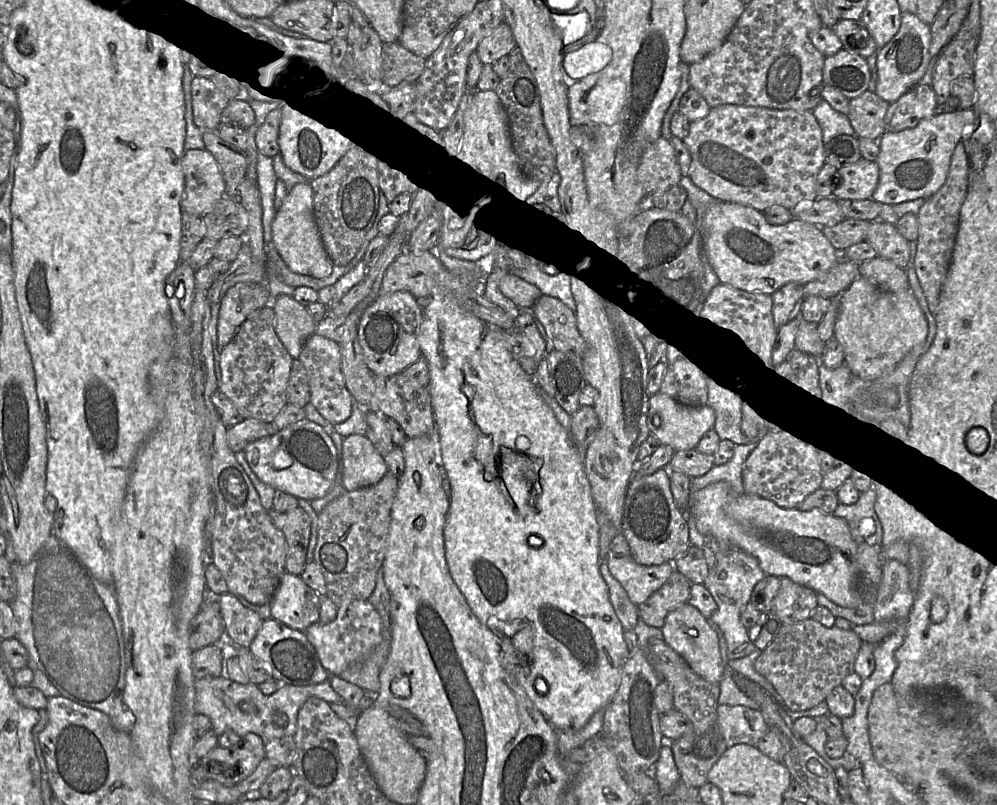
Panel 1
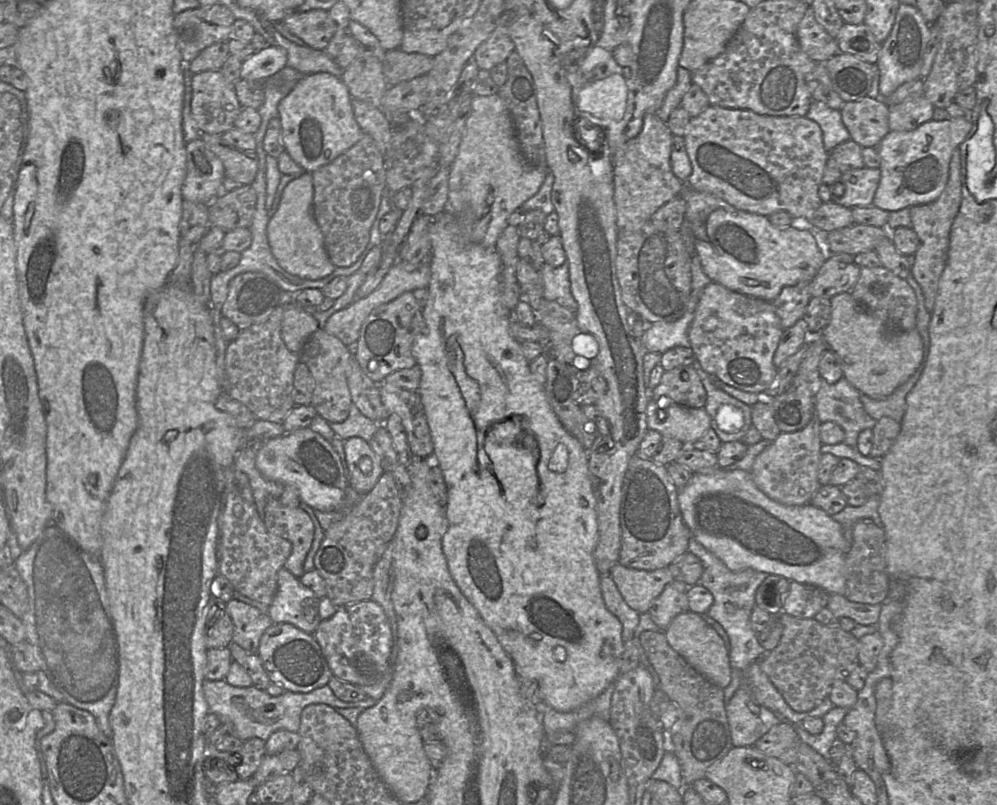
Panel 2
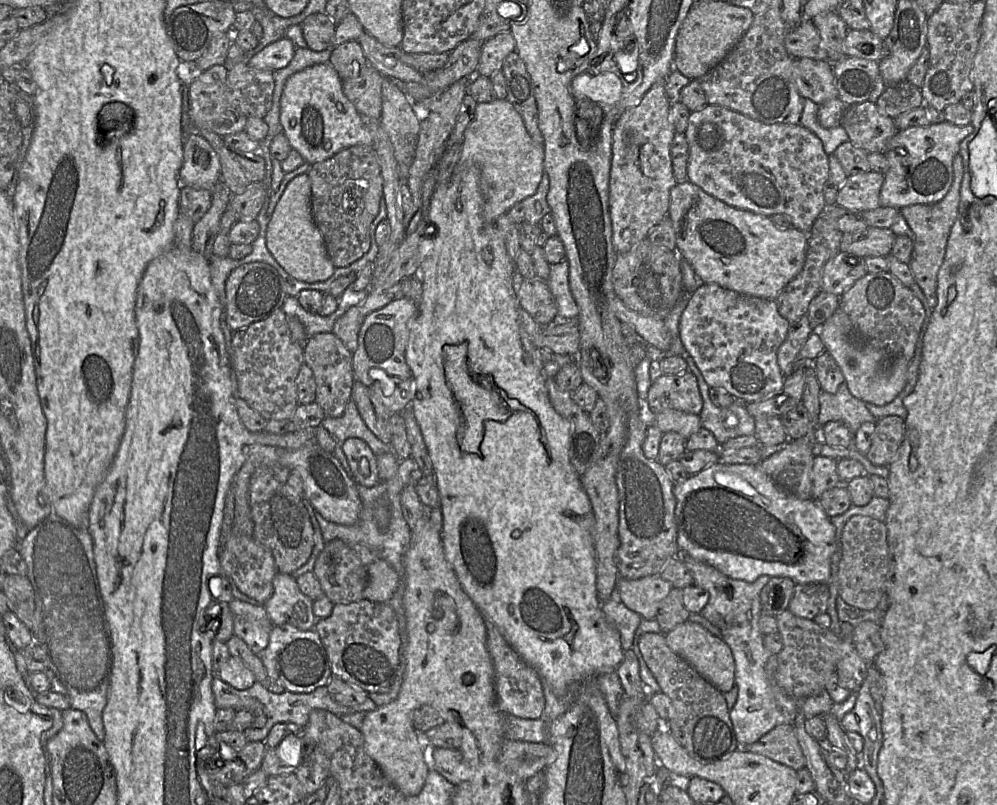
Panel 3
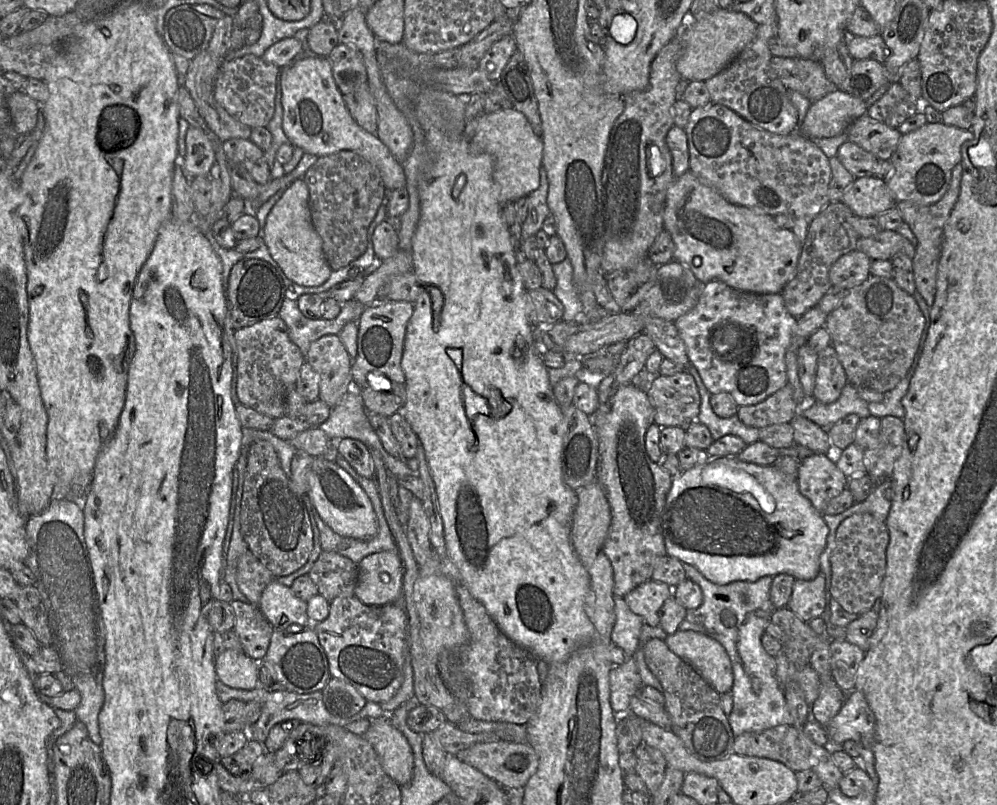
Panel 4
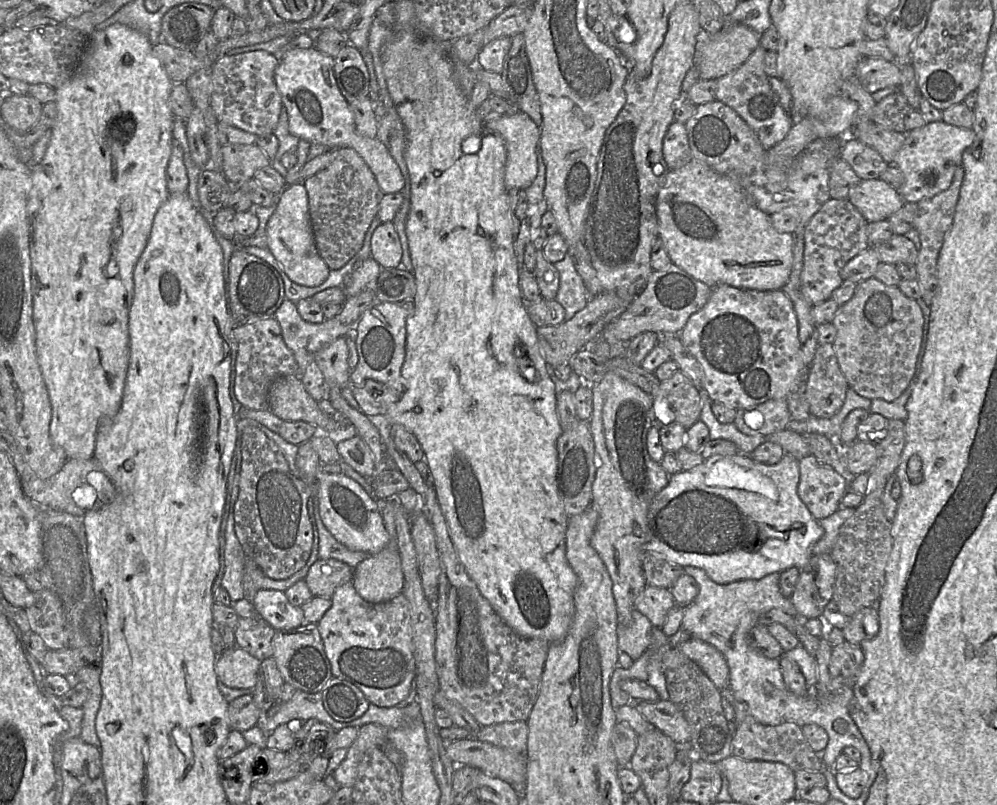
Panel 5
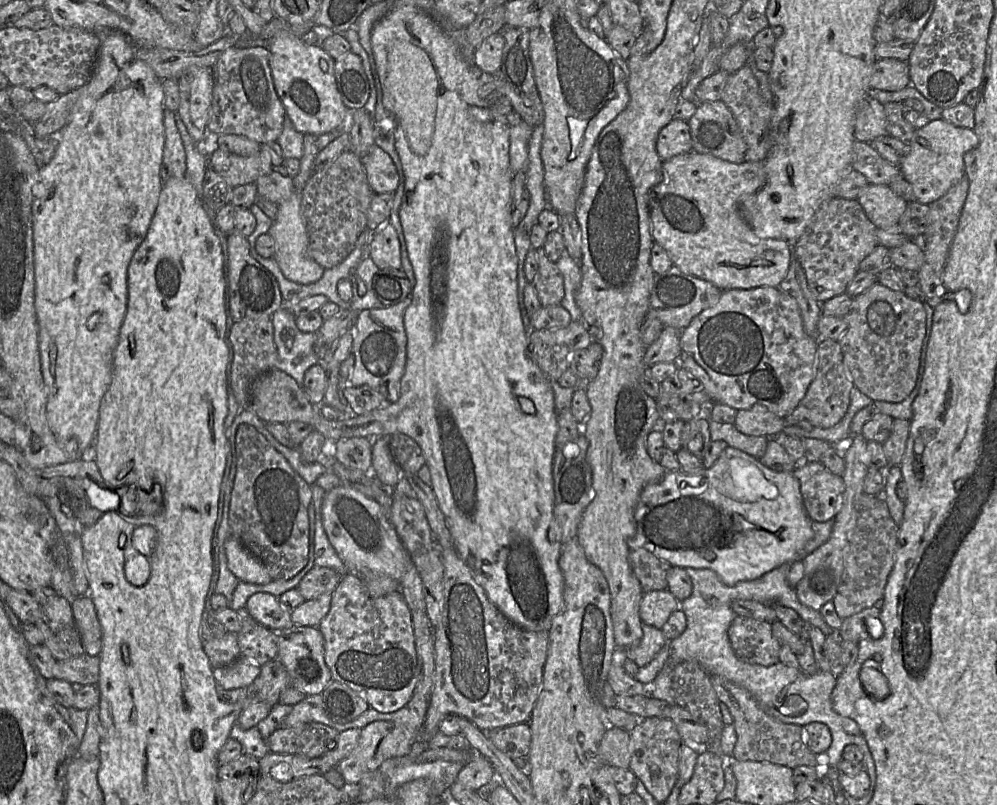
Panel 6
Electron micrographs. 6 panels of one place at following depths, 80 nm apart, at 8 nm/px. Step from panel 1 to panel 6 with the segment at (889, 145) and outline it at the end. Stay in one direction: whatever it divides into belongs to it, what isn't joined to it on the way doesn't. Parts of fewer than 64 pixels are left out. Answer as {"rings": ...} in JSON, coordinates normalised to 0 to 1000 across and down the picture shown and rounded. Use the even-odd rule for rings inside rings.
{"rings":[[[942,148],[918,160],[916,170],[910,179],[911,185],[902,209],[915,231],[918,250],[931,255],[947,243],[966,221],[967,193],[978,185],[982,174],[976,160],[957,157]]]}

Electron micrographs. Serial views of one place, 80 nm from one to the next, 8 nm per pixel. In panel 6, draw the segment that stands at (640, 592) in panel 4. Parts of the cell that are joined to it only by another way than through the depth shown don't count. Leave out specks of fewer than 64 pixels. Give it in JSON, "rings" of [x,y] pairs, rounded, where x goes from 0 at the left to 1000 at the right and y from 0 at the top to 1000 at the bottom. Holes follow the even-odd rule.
{"rings":[[[666,732],[646,737],[641,760],[645,774],[663,781],[679,757],[682,757],[681,747]]]}

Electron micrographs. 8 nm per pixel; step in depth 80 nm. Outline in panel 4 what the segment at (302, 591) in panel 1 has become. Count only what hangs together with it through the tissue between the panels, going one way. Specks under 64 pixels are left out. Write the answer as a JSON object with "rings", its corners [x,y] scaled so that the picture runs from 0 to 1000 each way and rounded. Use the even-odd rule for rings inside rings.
{"rings":[[[276,718],[264,733],[259,755],[275,781],[287,781],[291,776],[308,778],[308,748],[297,742],[291,729]]]}

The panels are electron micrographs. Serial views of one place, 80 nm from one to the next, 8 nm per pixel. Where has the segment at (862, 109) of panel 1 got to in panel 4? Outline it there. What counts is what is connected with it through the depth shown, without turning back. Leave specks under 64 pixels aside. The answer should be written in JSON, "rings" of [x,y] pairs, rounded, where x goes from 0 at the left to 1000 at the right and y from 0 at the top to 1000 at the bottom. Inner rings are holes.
{"rings":[[[870,142],[857,149],[850,159],[851,174],[873,189],[882,199],[892,199],[905,166]]]}

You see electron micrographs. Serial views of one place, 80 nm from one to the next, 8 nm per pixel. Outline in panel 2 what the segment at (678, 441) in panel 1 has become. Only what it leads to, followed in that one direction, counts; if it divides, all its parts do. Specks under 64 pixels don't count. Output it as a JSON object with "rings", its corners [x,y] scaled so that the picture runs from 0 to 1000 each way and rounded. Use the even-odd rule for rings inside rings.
{"rings":[[[663,493],[660,498],[652,494],[649,529],[665,543],[676,544],[692,554],[713,532],[713,519],[706,506],[684,504],[673,499],[670,493]]]}

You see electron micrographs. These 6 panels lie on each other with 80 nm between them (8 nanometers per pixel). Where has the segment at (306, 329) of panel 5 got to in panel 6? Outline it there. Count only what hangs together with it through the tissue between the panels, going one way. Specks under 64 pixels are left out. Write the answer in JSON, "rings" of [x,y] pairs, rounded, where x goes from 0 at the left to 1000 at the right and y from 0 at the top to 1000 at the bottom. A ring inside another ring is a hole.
{"rings":[[[281,381],[272,395],[279,437],[276,458],[288,463],[305,481],[307,461],[320,450],[315,437],[317,414],[301,411],[297,405],[297,393],[286,381]]]}

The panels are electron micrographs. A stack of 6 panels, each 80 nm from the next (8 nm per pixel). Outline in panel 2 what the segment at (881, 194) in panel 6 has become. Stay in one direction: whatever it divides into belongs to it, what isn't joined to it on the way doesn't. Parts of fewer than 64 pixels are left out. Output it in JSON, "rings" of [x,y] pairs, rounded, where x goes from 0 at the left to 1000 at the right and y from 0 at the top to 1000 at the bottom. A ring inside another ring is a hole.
{"rings":[[[867,206],[848,214],[835,231],[835,250],[853,260],[874,256],[883,221],[882,209]]]}

